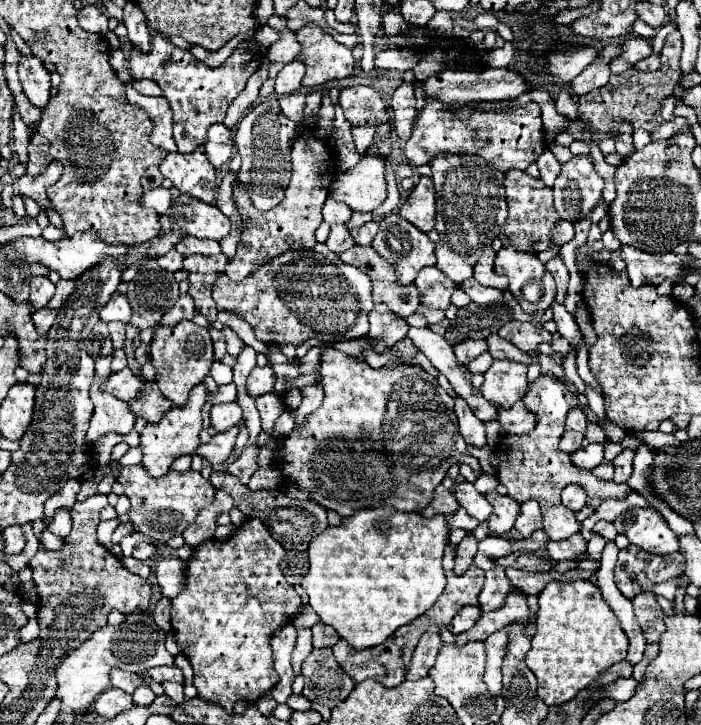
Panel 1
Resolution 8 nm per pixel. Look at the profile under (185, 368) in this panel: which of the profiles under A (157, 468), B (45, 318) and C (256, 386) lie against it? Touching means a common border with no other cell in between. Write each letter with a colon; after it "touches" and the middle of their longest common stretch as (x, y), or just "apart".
A: touches (188, 395)
B: apart
C: apart

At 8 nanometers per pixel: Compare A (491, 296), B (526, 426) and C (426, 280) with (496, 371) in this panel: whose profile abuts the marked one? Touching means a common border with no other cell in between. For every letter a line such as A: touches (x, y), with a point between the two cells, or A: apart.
A: apart
B: touches (510, 407)
C: apart

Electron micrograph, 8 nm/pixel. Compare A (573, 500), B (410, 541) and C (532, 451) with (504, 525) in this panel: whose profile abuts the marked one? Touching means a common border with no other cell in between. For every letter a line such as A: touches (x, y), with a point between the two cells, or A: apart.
A: apart
B: apart
C: touches (513, 499)

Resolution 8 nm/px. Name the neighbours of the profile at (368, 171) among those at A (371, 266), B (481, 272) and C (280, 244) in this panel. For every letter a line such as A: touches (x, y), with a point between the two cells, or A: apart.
A: apart
B: apart
C: touches (331, 182)

